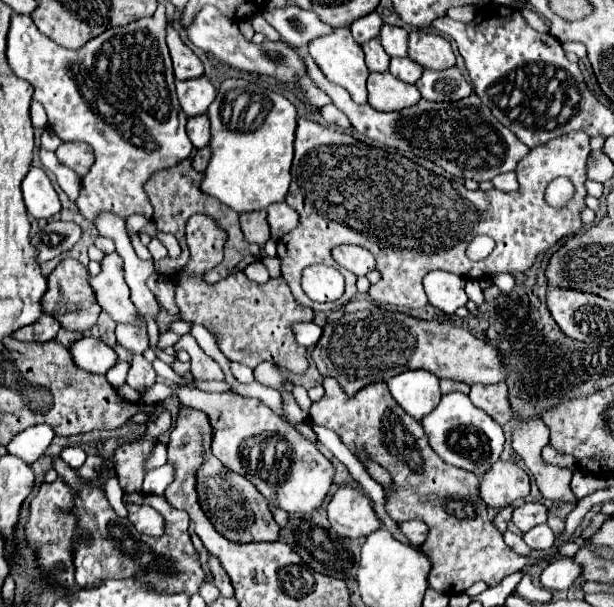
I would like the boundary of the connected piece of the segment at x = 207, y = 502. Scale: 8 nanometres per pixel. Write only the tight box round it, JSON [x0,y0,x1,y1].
[196,454,278,542]

